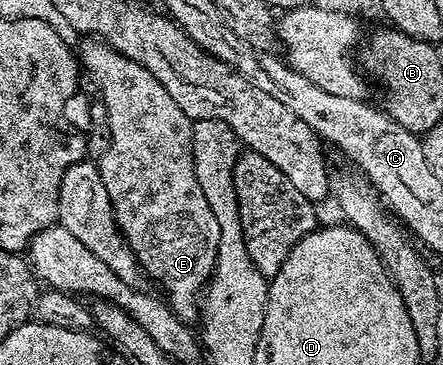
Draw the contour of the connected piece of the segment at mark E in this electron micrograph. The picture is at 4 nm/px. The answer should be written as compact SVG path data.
M83 39L78 42L78 45L80 49L78 49L77 53L78 60L81 62L86 76L88 73L99 84L98 96L103 100L107 108L107 118L111 128L111 146L109 151L105 151L103 157L98 158L97 164L101 179L109 191L109 199L115 212L115 222L119 225L119 232L122 233L123 240L127 242L127 245L133 251L133 255L139 260L140 269L143 270L148 278L152 277L167 292L165 297L172 311L183 321L188 323L194 322L194 317L196 320L201 313L201 294L207 282L211 280L211 273L215 270L217 243L221 237L221 231L217 227L217 219L213 219L213 211L209 211L209 207L205 203L205 195L201 195L201 187L197 183L197 175L193 171L193 147L191 146L192 120L185 115L185 111L181 111L181 107L177 107L177 103L173 103L173 95L169 95L169 91L165 91L165 87L161 87L159 80L143 67L141 63L121 55L112 45L108 45L106 41Z

